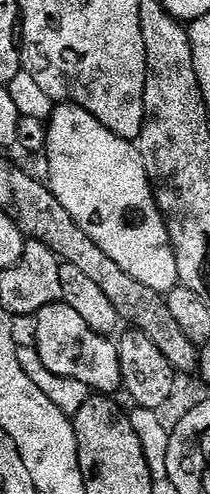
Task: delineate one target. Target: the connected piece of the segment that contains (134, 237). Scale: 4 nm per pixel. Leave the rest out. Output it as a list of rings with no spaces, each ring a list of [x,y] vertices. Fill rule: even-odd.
[[[62,102],[55,107],[50,114],[46,125],[48,138],[46,139],[46,168],[50,171],[48,187],[55,198],[72,214],[72,218],[124,270],[124,274],[132,274],[136,282],[148,286],[148,290],[156,290],[160,293],[171,292],[179,287],[178,267],[174,257],[174,245],[170,243],[170,235],[166,229],[166,219],[162,211],[158,209],[156,193],[150,186],[150,179],[144,170],[144,158],[138,153],[137,143],[120,138],[108,130],[88,110],[84,110],[79,104]]]

